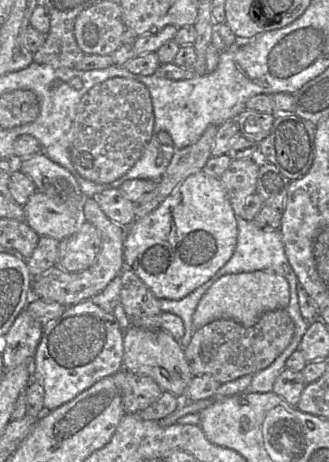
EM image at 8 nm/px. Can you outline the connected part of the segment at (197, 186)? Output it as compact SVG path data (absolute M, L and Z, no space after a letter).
M201 170L187 177L157 208L144 218L136 219L127 228L127 234L124 240L125 268L130 268L157 299L180 300L207 282L222 266L226 264L234 253L237 244L237 233L236 216L220 179L208 175L204 170Z

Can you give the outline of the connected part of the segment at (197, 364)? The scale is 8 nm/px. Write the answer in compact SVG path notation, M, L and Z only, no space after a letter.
M278 309L263 313L257 323L251 327L244 327L228 318L214 320L193 332L190 343L184 348L184 353L194 376L207 374L223 384L245 375L254 375L267 368L287 348L293 336L294 323L291 317L285 309Z

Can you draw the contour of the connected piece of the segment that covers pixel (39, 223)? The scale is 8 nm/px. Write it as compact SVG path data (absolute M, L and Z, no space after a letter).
M40 191L34 192L23 208L25 222L40 237L61 241L75 233L83 222L82 208L63 205Z

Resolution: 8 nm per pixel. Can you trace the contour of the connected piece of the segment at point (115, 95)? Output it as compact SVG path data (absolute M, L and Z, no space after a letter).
M108 79L88 90L77 106L71 126L71 162L83 178L109 184L141 157L153 135L153 126L153 106L147 87L131 79Z

